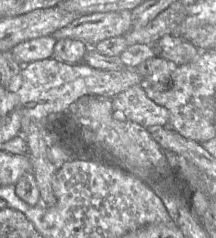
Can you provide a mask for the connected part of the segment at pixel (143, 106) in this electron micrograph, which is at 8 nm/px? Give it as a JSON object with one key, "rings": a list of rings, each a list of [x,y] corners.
{"rings":[[[141,84],[129,87],[112,100],[114,118],[117,120],[130,120],[146,129],[151,126],[169,126],[169,111],[152,101]]]}

